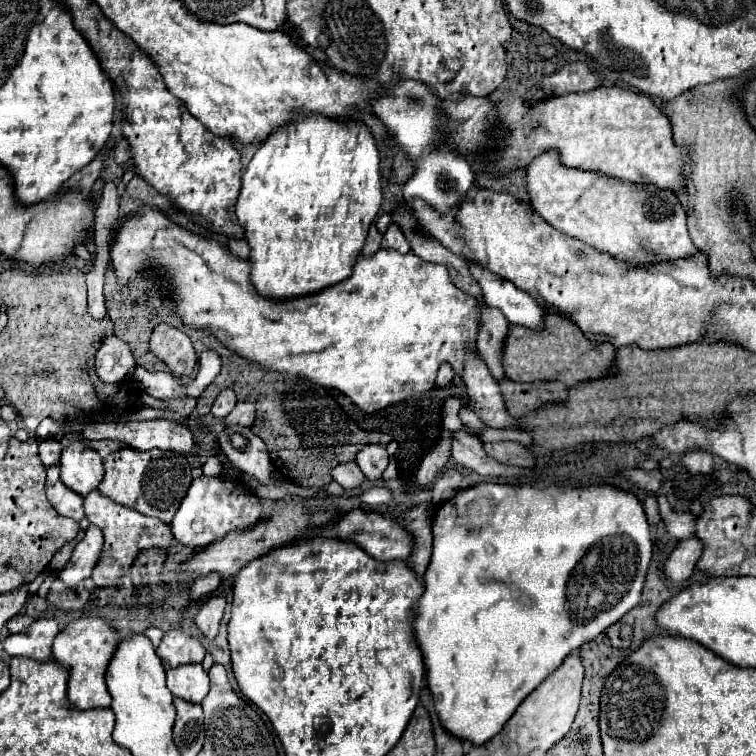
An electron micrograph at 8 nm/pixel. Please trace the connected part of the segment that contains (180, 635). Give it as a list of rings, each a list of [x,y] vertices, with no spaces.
[[[170,630],[164,634],[160,646],[156,648],[156,654],[162,658],[164,668],[172,670],[182,664],[202,662],[206,650],[202,648],[202,644],[196,638],[188,636],[186,632]]]

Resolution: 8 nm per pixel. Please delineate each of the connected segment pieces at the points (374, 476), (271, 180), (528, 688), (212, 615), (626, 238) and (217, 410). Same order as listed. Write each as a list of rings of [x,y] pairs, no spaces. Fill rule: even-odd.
[[[364,444],[356,454],[356,464],[362,468],[368,480],[378,480],[388,466],[388,452],[382,444]]]
[[[304,114],[296,120],[290,120],[288,124],[278,126],[258,148],[258,152],[254,154],[254,158],[250,160],[244,176],[242,176],[242,190],[236,202],[236,218],[240,222],[240,226],[246,230],[246,240],[252,246],[252,274],[250,280],[254,284],[254,288],[268,298],[294,298],[294,296],[304,296],[310,292],[318,292],[322,288],[328,288],[330,284],[342,282],[346,276],[350,276],[350,268],[354,264],[354,258],[360,254],[360,248],[368,236],[368,228],[374,222],[378,210],[380,210],[380,202],[382,202],[382,178],[380,178],[380,152],[376,146],[376,140],[372,136],[372,130],[358,120],[336,120],[330,116],[322,116],[322,114]]]
[[[482,482],[471,487],[461,489],[456,494],[458,498],[444,502],[432,522],[432,532],[434,532],[434,550],[432,550],[432,560],[426,570],[424,582],[426,590],[422,598],[416,604],[416,622],[414,622],[414,632],[424,656],[426,664],[426,678],[430,680],[430,692],[434,692],[434,706],[438,708],[440,720],[454,732],[454,736],[462,736],[470,740],[472,744],[482,744],[490,740],[494,734],[502,730],[502,724],[514,714],[514,710],[522,704],[522,700],[536,690],[542,680],[546,680],[560,664],[562,660],[582,644],[590,642],[594,636],[604,632],[610,624],[618,622],[630,608],[634,608],[640,600],[642,584],[652,560],[652,550],[654,550],[654,540],[650,534],[650,524],[646,520],[642,502],[626,490],[614,488],[604,482],[588,484],[588,486],[574,486],[571,483],[562,483],[558,487],[552,483],[546,488],[535,488],[526,484],[503,484],[498,482]],[[468,496],[470,500],[474,496],[484,496],[496,500],[496,512],[488,518],[488,530],[482,528],[472,528],[468,526],[468,520],[462,518],[462,510],[466,504],[462,504],[458,498]]]
[[[214,596],[210,598],[196,614],[194,622],[198,626],[198,630],[208,638],[208,640],[214,640],[216,634],[218,634],[218,628],[220,628],[220,620],[222,620],[222,614],[224,614],[224,606],[226,606],[226,600],[220,598],[220,596]]]
[[[558,150],[540,152],[524,172],[530,206],[536,214],[560,232],[622,258],[630,262],[630,266],[666,258],[674,260],[698,250],[686,230],[686,210],[670,190],[664,192],[654,184],[624,182],[602,172],[568,168],[562,164]]]
[[[230,388],[228,390],[222,390],[216,396],[214,404],[212,404],[212,414],[216,418],[226,418],[232,412],[234,406],[236,406],[236,394],[234,394],[234,390],[230,390]]]

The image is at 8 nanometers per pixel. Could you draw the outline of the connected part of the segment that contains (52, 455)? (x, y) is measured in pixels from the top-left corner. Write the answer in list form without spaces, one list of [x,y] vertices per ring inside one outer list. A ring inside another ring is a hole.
[[[48,438],[48,440],[40,442],[40,460],[46,468],[50,468],[52,464],[58,464],[60,452],[62,452],[62,444],[54,438]]]

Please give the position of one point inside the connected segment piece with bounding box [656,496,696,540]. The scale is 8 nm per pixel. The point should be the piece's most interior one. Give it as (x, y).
(681, 526)

